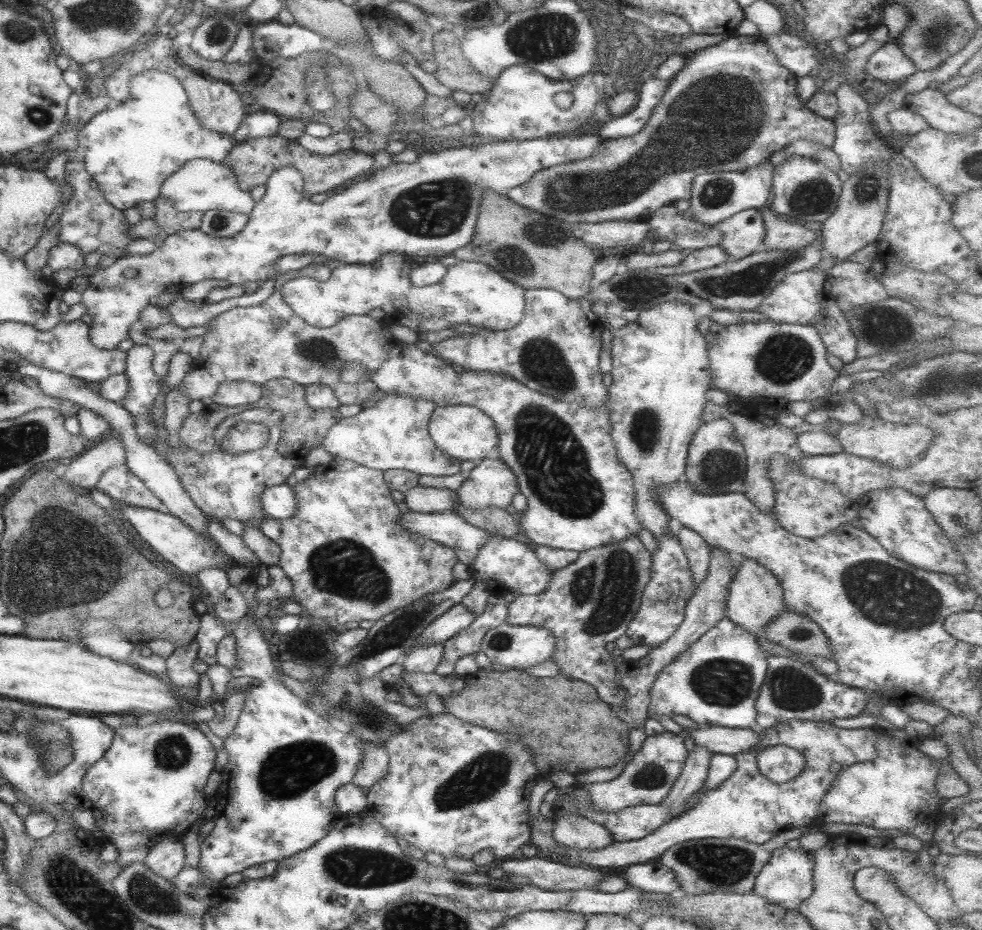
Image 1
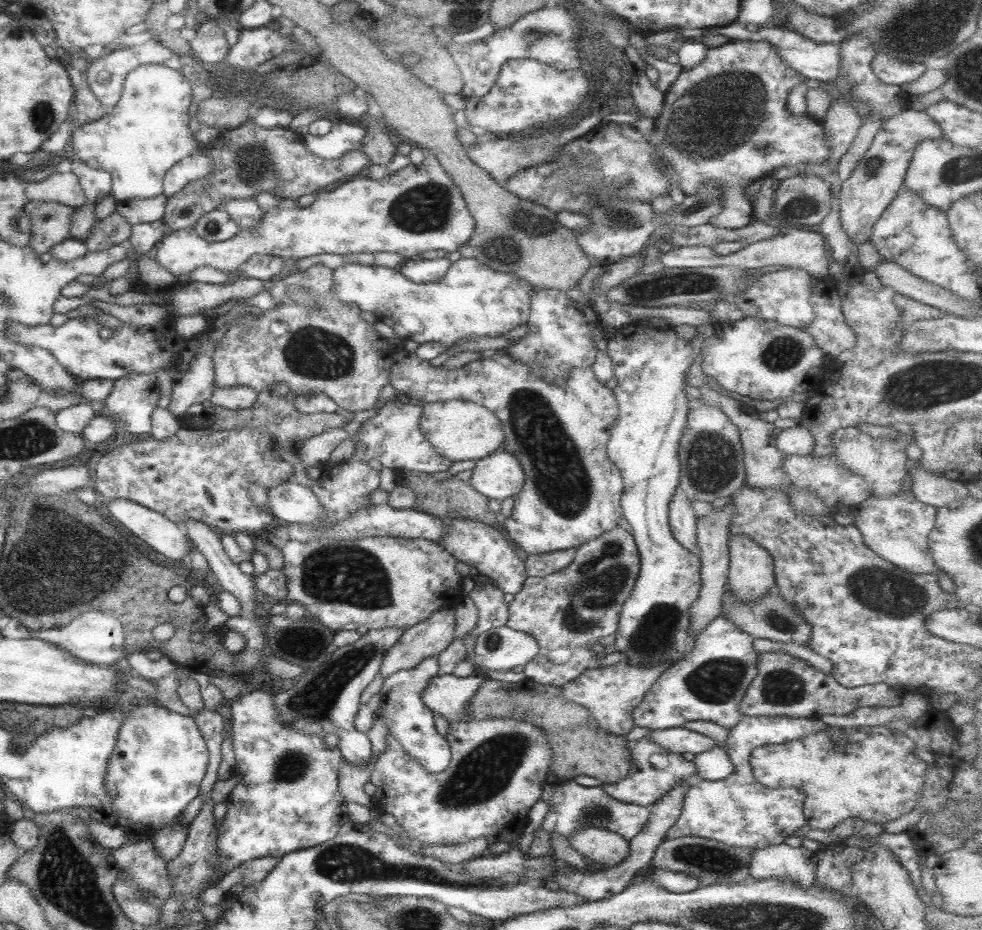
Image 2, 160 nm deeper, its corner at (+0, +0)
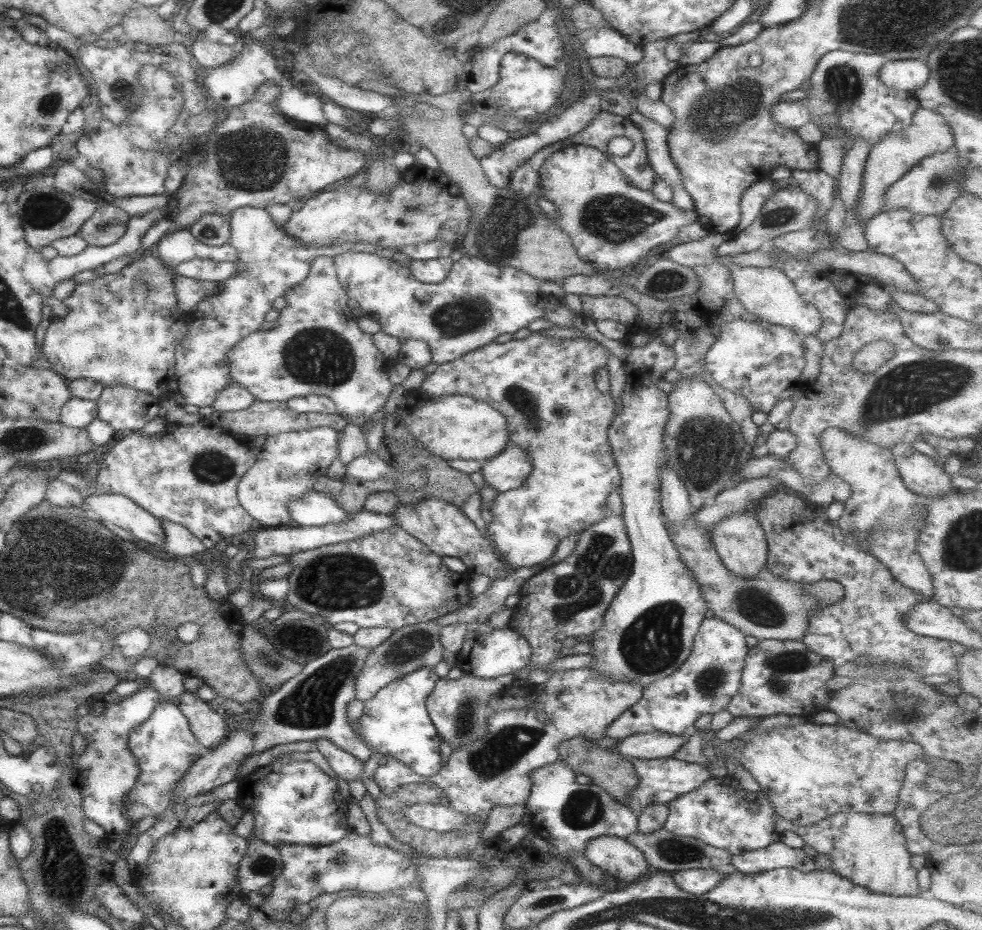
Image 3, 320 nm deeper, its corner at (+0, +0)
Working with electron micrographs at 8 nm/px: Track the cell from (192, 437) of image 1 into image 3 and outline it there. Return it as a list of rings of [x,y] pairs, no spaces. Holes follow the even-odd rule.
[[[254,400],[254,402],[244,410],[220,413],[219,416],[217,416],[217,420],[221,422],[220,428],[222,430],[244,438],[252,438],[255,436],[265,437],[267,435],[277,434],[278,432],[300,431],[315,427],[339,427],[347,423],[345,419],[341,419],[335,413],[329,415],[315,412],[296,414],[287,409],[286,403],[260,402],[258,400]]]

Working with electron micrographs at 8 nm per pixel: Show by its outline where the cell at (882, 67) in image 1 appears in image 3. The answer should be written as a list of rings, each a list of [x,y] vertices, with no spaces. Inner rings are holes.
[[[918,59],[885,61],[878,72],[878,79],[887,88],[913,93],[921,88],[928,77],[926,64]]]

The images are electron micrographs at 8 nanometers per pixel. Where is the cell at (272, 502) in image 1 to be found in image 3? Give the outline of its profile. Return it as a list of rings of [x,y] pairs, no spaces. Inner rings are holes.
[[[313,489],[286,504],[289,516],[297,527],[339,524],[346,513],[330,496]]]

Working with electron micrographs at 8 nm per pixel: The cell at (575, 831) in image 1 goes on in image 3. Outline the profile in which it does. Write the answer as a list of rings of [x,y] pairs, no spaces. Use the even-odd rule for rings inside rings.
[[[621,837],[592,838],[585,845],[583,854],[587,862],[604,871],[614,882],[627,882],[631,885],[652,872],[643,854]]]

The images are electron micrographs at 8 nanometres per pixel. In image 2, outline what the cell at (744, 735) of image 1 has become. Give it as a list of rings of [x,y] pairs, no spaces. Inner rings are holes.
[[[683,727],[652,730],[649,732],[648,738],[659,749],[679,755],[685,752],[697,755],[717,746],[713,743],[713,740],[703,736],[703,734],[691,732]]]

